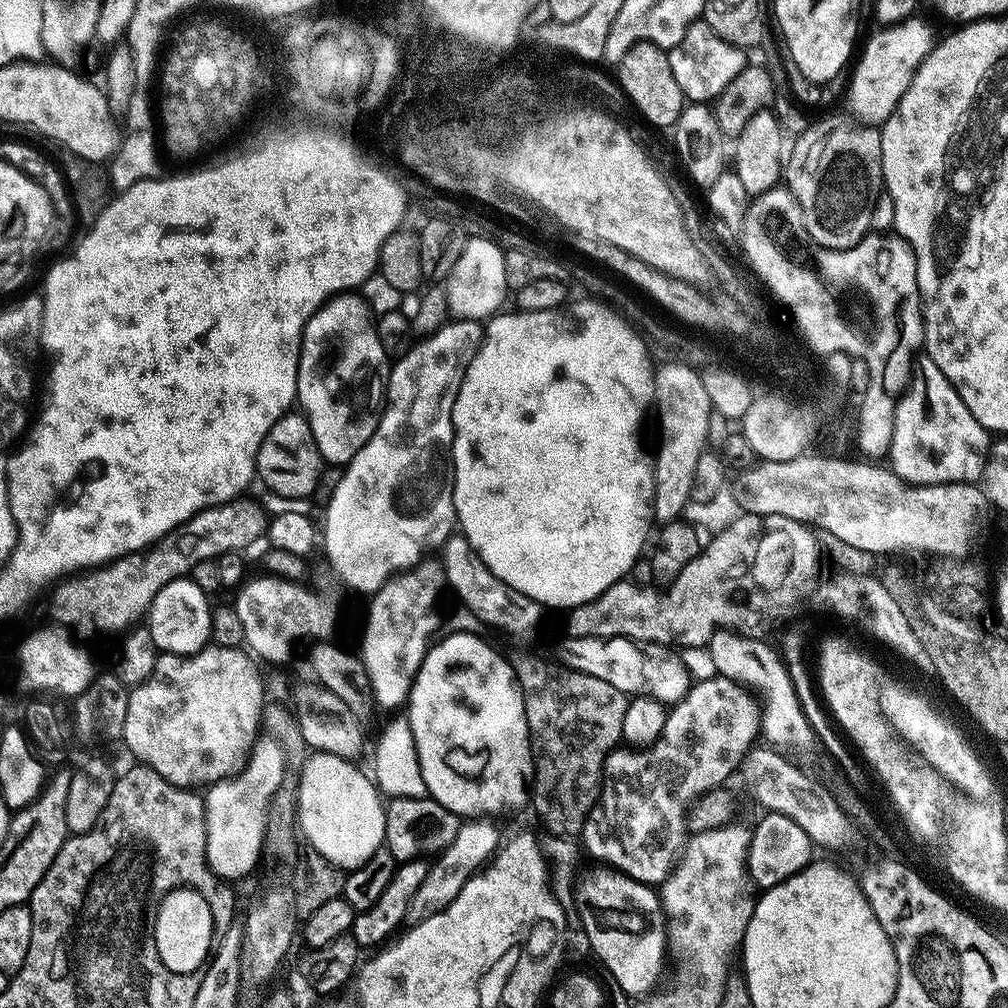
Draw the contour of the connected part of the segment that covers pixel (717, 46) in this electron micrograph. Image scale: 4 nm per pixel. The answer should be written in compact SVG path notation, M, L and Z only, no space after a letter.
M702 18L691 24L686 34L682 34L682 42L667 49L667 53L670 70L674 70L674 78L688 102L715 101L722 90L726 90L726 86L730 86L730 82L734 82L738 74L742 74L746 66L745 49L718 38L718 34L714 34L714 30L710 30L710 26Z

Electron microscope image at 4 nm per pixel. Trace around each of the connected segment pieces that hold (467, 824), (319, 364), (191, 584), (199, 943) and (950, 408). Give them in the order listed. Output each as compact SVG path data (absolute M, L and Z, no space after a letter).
M476 818L461 823L454 842L429 863L426 878L422 878L422 886L414 890L414 898L410 898L410 908L406 919L409 925L419 924L428 916L442 911L457 897L469 878L489 861L500 844L498 830L493 824L495 824L493 821L486 818Z
M337 294L304 323L296 399L325 465L347 466L370 442L386 403L389 371L390 358L378 342L376 321L363 295Z
M191 578L171 580L162 586L146 613L146 627L156 649L169 656L182 657L202 651L212 635L213 605L208 600L209 593L203 592Z
M190 887L175 888L172 892L165 894L159 902L156 924L154 925L154 938L158 958L166 966L166 970L178 974L199 973L209 963L210 953L214 948L214 929L212 926L212 905L206 902L206 898L200 892L195 892Z
M924 358L915 365L911 384L896 403L896 421L893 426L893 440L890 451L890 467L905 484L963 484L976 482L985 474L985 465L990 457L990 433L982 427L978 418L966 410L966 402L954 390L952 383L934 366L934 362Z

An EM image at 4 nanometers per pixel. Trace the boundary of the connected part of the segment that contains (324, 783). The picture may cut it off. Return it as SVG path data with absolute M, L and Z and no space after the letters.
M313 751L299 769L300 789L294 795L294 811L299 831L322 858L330 858L339 868L362 866L384 844L385 801L375 783L356 769L353 761L342 756Z

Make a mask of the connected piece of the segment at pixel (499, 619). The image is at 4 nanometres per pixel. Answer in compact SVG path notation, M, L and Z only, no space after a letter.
M455 534L444 544L444 576L447 585L456 591L456 596L481 620L508 636L528 636L540 624L540 619L546 615L545 609L534 598L514 590L502 578L498 578L478 558L470 542L462 534Z

